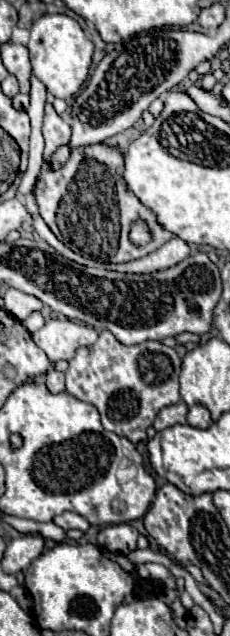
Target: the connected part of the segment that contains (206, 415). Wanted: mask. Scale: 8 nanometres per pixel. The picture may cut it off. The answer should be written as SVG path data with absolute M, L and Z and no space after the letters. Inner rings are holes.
M194 405L188 411L188 425L198 427L198 429L208 429L212 425L210 411L204 405Z

